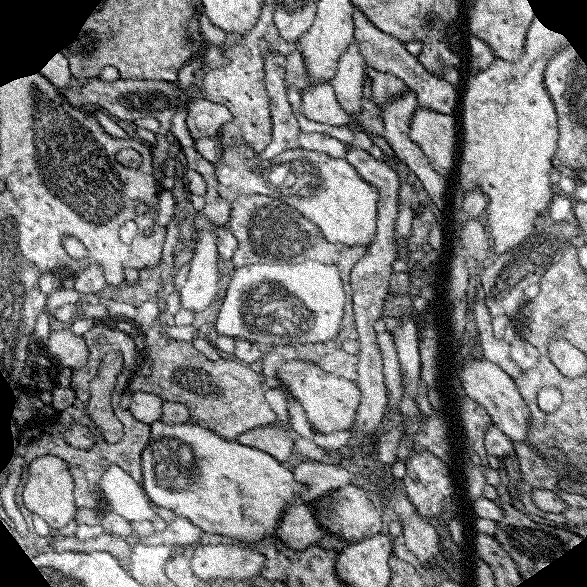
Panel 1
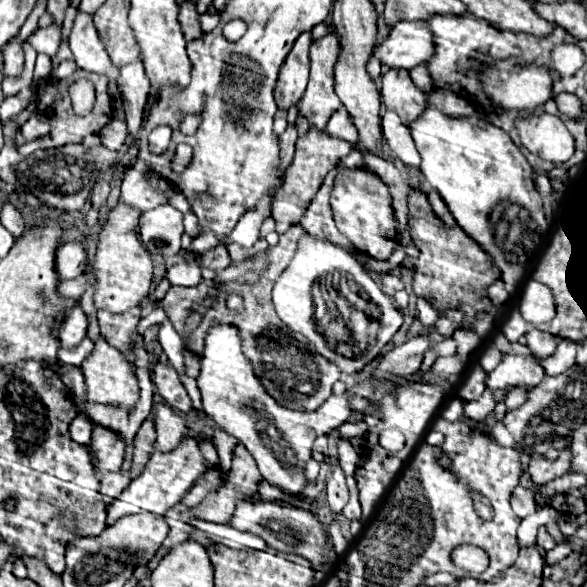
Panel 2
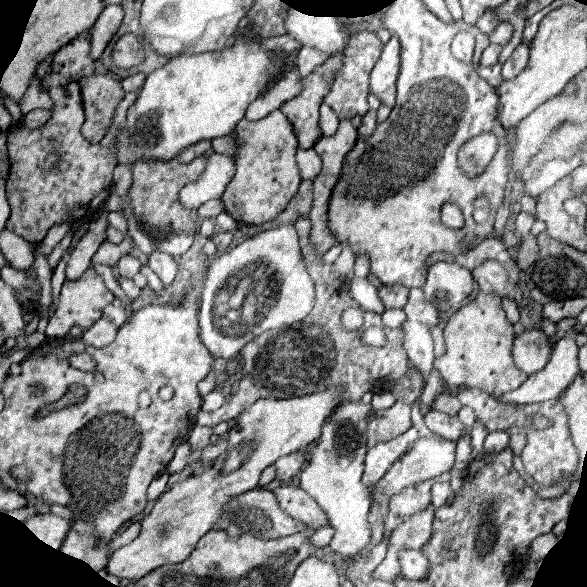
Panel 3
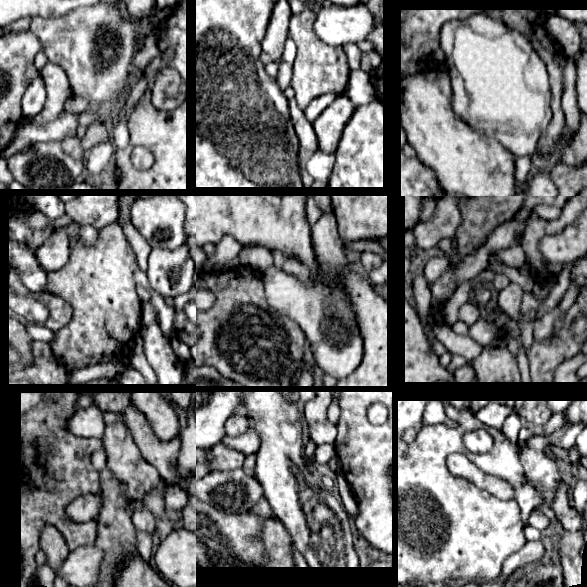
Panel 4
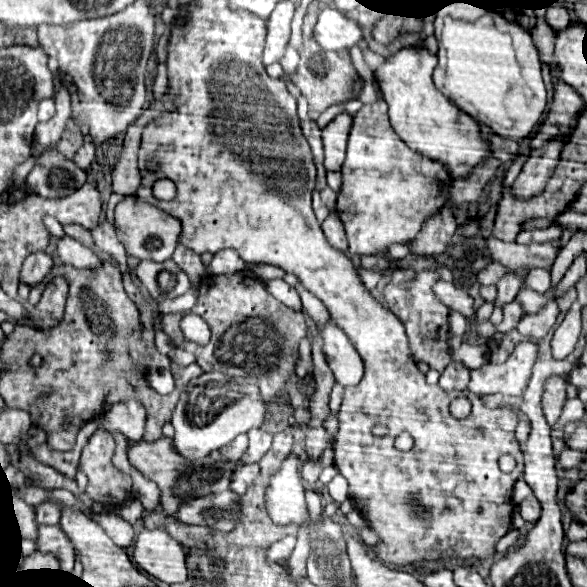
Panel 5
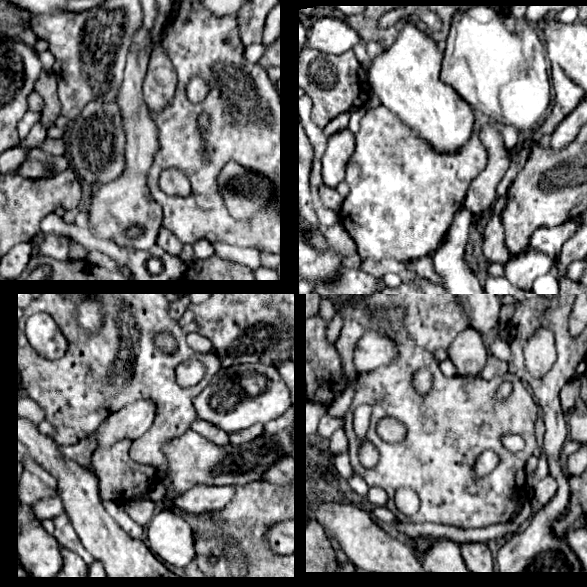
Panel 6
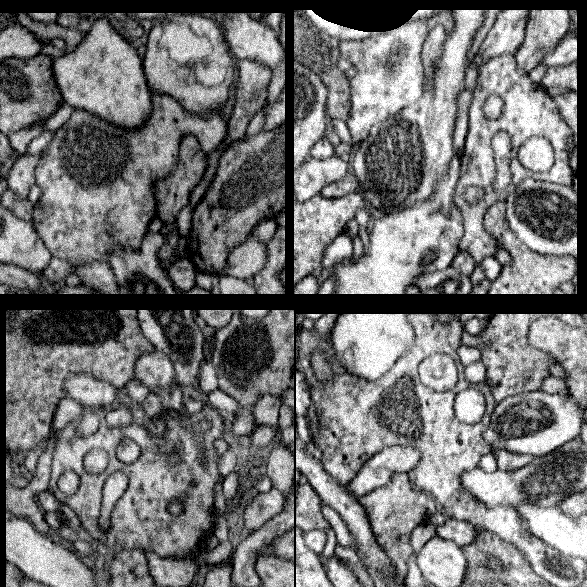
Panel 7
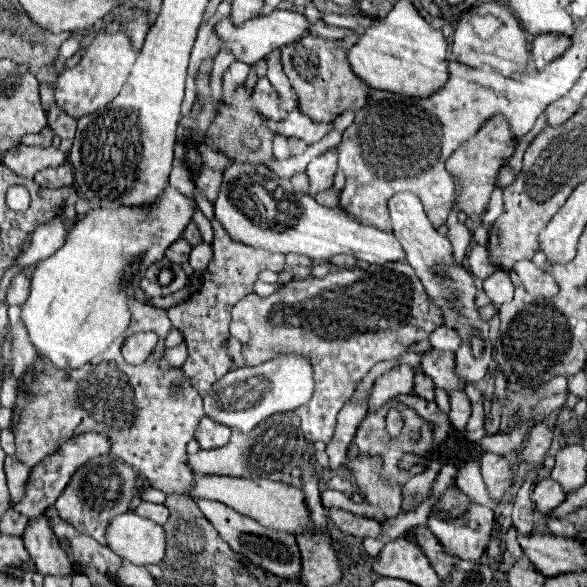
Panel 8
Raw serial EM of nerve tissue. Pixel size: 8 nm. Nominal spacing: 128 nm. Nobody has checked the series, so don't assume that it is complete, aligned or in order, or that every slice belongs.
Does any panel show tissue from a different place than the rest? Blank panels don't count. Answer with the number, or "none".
none

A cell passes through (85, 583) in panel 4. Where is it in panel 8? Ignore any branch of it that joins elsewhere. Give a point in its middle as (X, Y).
(9, 574)

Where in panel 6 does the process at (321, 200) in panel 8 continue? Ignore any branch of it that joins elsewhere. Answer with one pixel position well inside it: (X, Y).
(329, 197)

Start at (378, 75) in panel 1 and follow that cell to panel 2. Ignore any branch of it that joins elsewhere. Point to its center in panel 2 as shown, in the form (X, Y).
(107, 455)

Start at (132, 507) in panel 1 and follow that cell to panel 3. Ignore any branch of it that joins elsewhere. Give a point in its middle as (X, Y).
(108, 22)

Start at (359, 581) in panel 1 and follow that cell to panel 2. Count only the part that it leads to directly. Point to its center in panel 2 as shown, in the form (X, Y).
(409, 44)

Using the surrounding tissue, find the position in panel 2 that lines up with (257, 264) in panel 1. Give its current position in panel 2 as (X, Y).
(328, 354)

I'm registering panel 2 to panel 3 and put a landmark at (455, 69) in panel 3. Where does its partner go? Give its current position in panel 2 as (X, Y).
(233, 28)

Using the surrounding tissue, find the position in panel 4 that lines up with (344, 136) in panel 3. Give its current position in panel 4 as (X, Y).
(296, 119)

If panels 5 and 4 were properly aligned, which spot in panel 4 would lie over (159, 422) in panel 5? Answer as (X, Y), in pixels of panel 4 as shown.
(179, 423)

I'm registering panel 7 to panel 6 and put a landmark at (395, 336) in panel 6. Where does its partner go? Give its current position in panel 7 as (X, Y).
(95, 368)

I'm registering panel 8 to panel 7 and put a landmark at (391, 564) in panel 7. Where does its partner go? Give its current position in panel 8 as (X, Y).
(96, 544)

